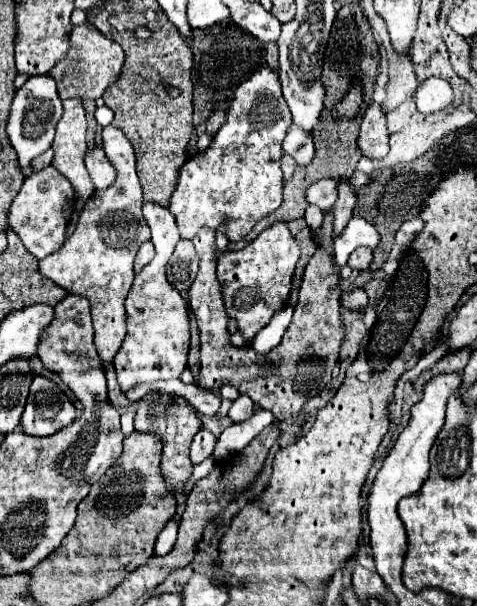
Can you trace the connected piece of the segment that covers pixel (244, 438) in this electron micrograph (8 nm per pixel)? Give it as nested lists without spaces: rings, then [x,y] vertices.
[[[260,409],[248,421],[238,423],[238,425],[232,423],[218,437],[218,443],[216,443],[216,449],[214,449],[214,457],[216,459],[228,459],[230,455],[240,453],[240,449],[244,445],[248,445],[248,441],[252,441],[252,437],[256,437],[272,421],[274,421],[274,415],[270,411]]]

